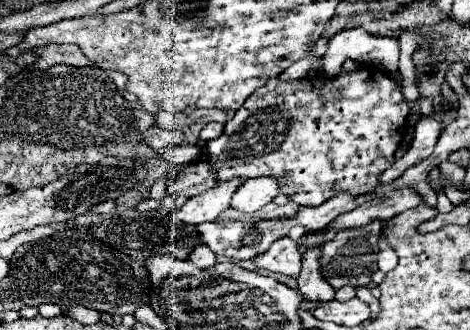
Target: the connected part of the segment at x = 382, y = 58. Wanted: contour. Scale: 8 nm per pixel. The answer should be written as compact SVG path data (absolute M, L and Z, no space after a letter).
M362 27L356 29L344 29L340 33L336 33L334 37L330 37L328 49L326 53L320 57L320 65L318 65L318 75L332 79L340 73L342 65L346 59L358 61L358 63L366 63L366 65L380 65L388 71L388 75L394 79L396 85L400 85L400 75L398 75L398 39L392 37L374 37L370 33L366 33Z

